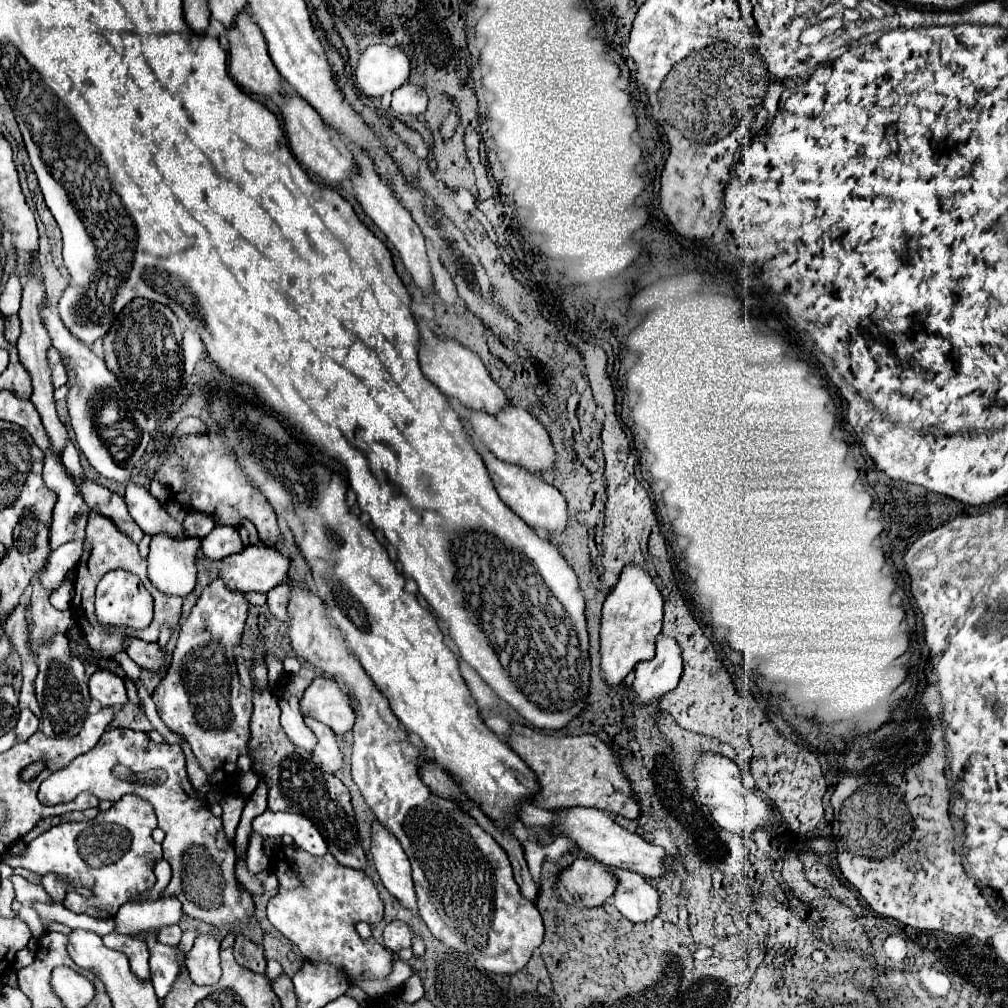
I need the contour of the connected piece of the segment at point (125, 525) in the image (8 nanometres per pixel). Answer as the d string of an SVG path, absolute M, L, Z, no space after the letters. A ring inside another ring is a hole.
M85 480L79 486L79 490L81 490L81 496L89 504L91 510L113 520L113 524L119 528L119 532L123 532L135 544L141 542L143 530L135 524L135 520L131 520L131 516L127 512L127 504L119 494L115 494L115 492L95 484L95 482L89 482L89 480Z

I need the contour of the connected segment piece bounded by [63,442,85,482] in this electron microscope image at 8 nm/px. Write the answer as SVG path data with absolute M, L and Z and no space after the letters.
M67 442L65 446L65 452L63 452L63 464L67 466L67 470L81 482L81 478L85 478L83 474L83 468L79 464L79 450L75 448L73 442Z

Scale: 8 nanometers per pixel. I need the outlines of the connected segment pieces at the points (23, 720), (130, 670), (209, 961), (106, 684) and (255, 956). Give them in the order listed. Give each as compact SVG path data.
M29 709L21 710L19 722L17 722L17 736L21 740L27 740L31 734L37 732L37 726L39 726L39 720L33 716L33 712L29 712Z
M125 652L117 654L114 658L123 670L126 672L127 676L139 675L138 678L132 678L135 682L140 682L141 667L138 666Z
M199 936L187 954L185 966L195 984L215 984L221 976L219 966L219 940L213 936Z
M97 670L89 678L89 692L101 706L123 706L127 702L125 682L109 670Z
M237 938L235 940L235 958L239 960L239 964L243 964L245 968L249 968L251 972L263 974L265 972L265 956L263 956L263 946L245 940L245 938Z

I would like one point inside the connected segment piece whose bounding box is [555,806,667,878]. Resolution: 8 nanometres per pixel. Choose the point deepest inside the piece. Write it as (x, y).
(593, 830)

